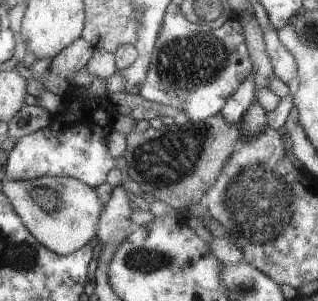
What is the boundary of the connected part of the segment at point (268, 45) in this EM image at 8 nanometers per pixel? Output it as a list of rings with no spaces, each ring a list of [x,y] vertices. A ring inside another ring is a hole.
[[[269,27],[263,30],[265,53],[269,57],[269,63],[275,66],[274,74],[287,84],[298,75],[295,57],[293,53],[281,43],[279,30]]]

